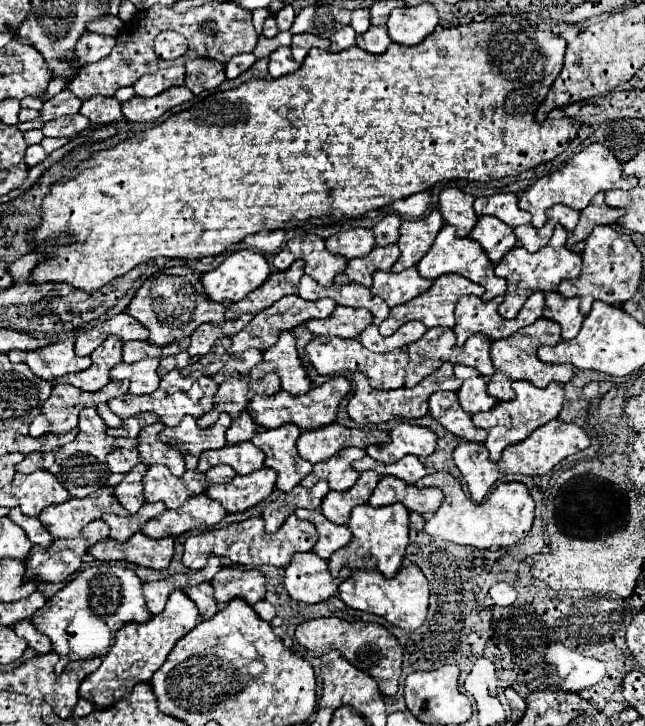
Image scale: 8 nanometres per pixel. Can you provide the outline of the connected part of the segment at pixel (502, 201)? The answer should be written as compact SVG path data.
M497 193L491 197L477 197L475 213L477 215L495 215L509 227L529 223L529 213L517 207L517 195L513 195L513 193Z

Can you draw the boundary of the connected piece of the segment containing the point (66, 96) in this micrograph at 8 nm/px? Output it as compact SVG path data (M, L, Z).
M65 89L59 95L55 95L53 99L47 99L43 103L39 120L18 123L17 127L22 132L30 129L41 129L45 121L53 121L53 119L63 117L63 115L79 113L79 109L81 109L81 101L77 97L73 97L73 93L69 89Z

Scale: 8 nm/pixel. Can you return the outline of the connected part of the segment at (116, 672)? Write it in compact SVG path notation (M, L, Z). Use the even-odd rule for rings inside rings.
M173 591L161 615L151 617L149 623L129 623L115 633L115 645L103 657L101 667L83 679L79 685L79 697L95 703L97 709L115 705L119 699L129 695L137 683L149 681L153 673L165 663L169 651L175 647L175 641L189 633L197 623L199 611L193 601L183 591Z

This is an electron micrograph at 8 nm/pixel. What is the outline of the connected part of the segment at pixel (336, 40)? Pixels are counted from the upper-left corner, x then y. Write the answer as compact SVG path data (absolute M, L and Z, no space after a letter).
M341 27L337 33L331 35L329 51L343 51L343 49L355 45L355 35L357 33L353 31L353 27Z

